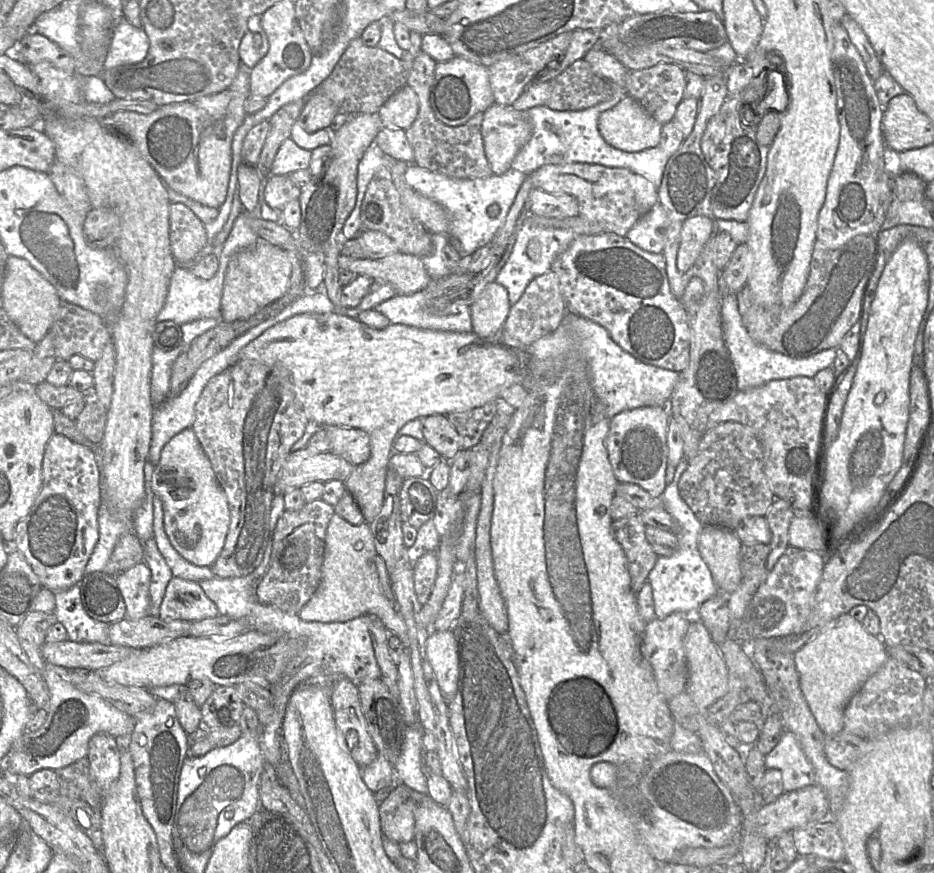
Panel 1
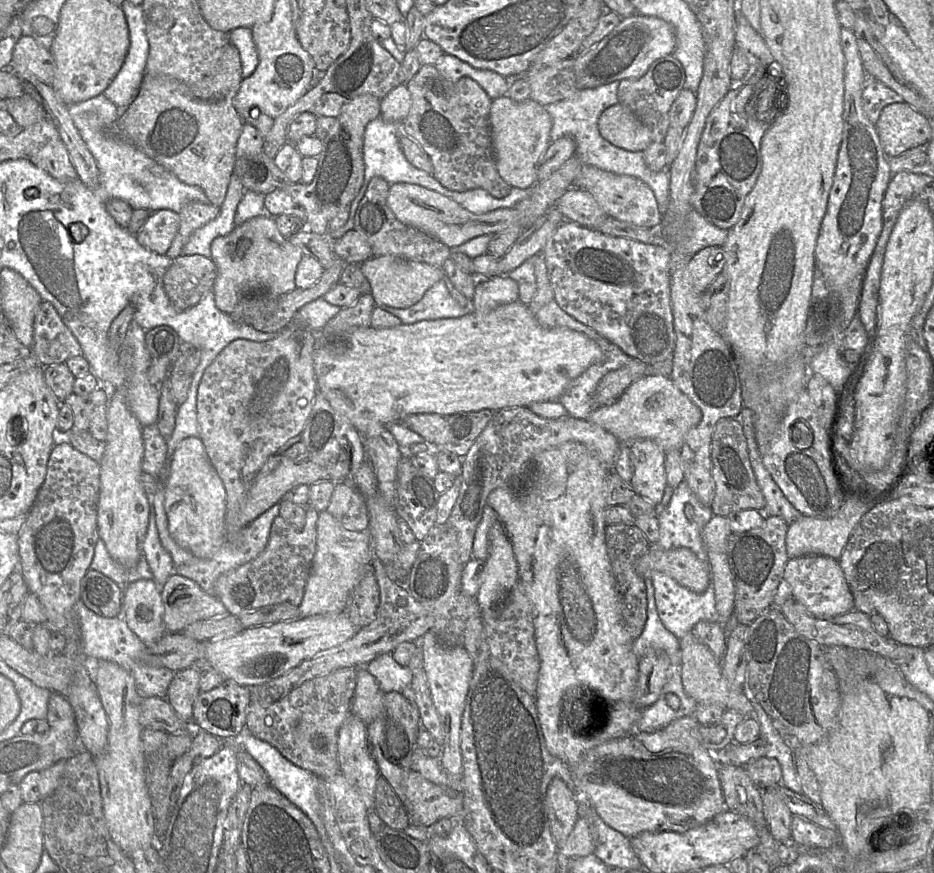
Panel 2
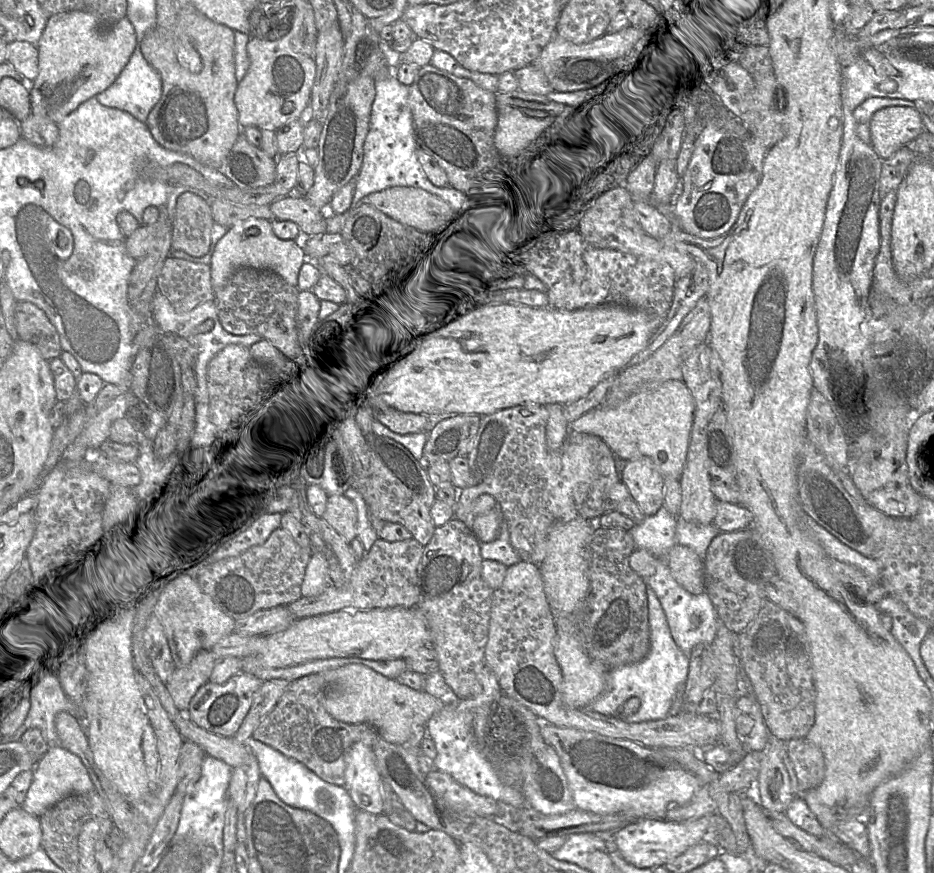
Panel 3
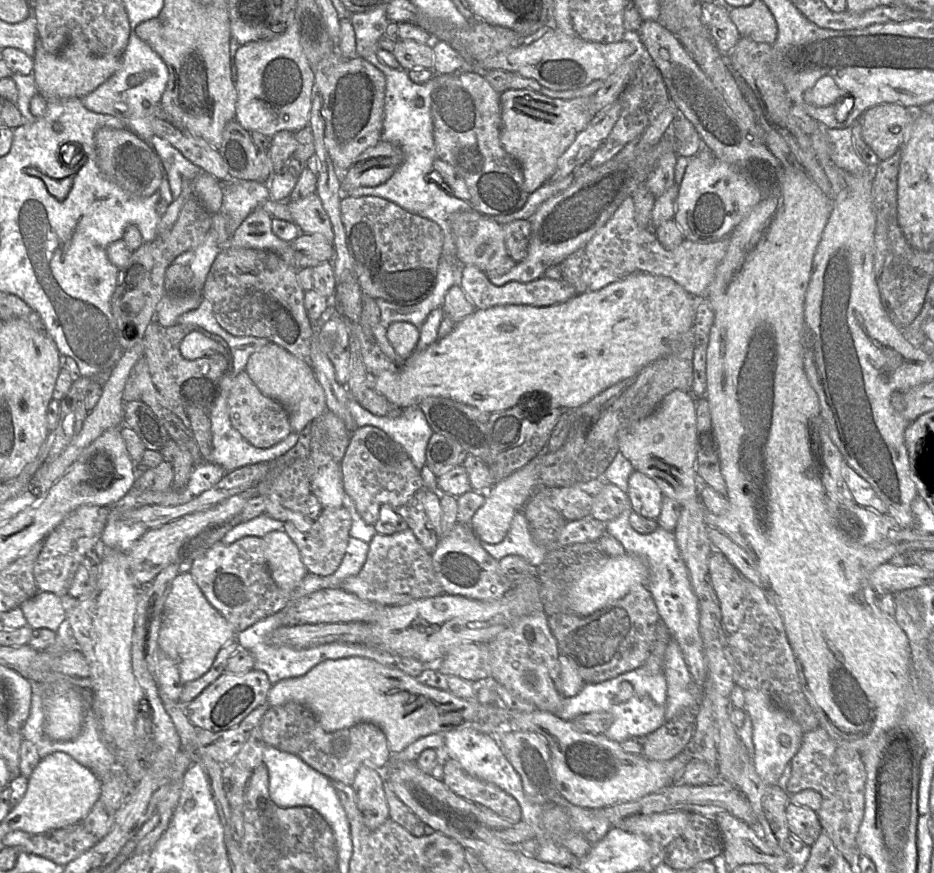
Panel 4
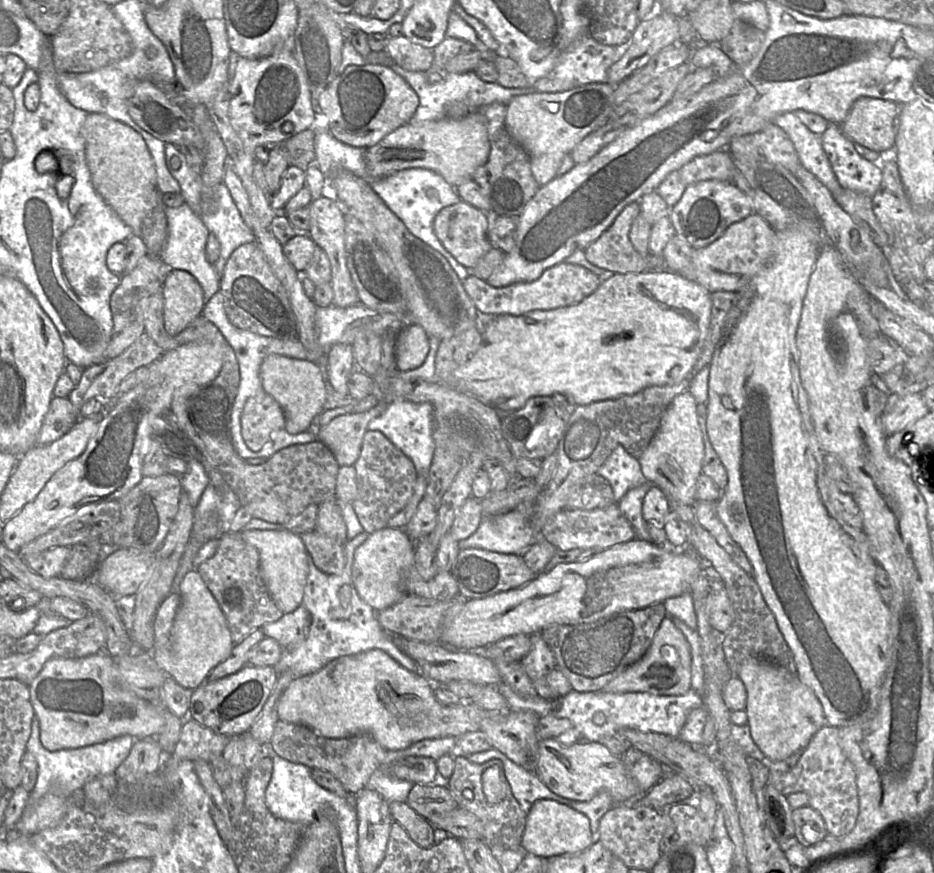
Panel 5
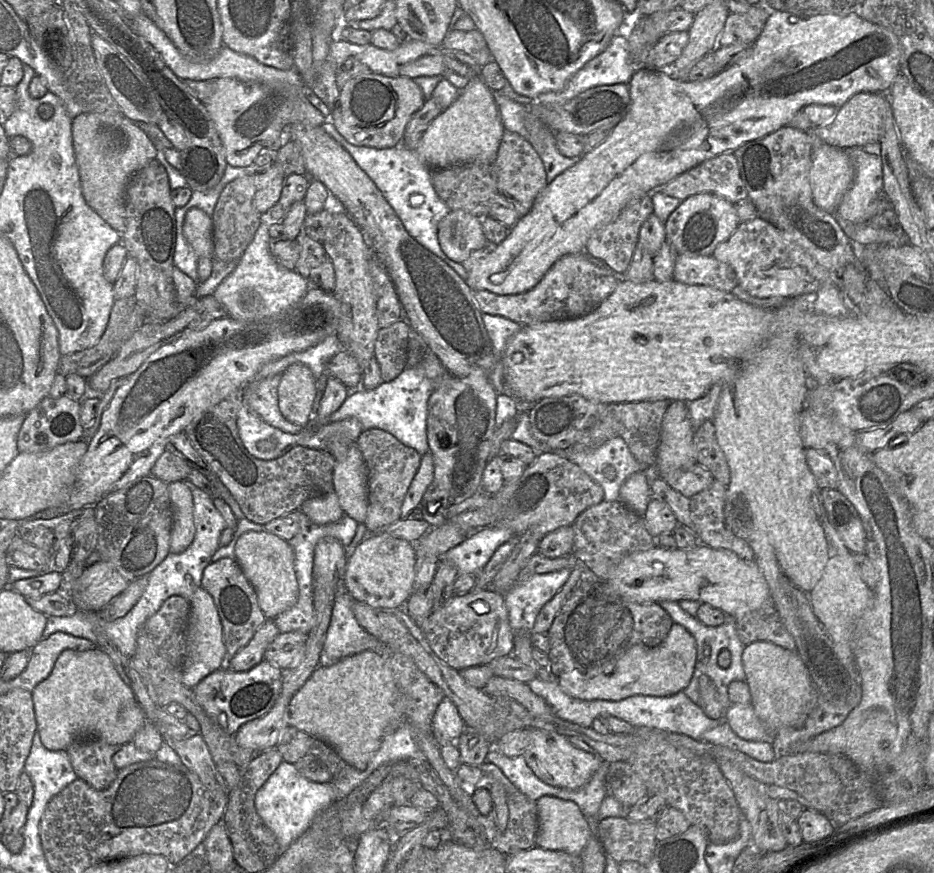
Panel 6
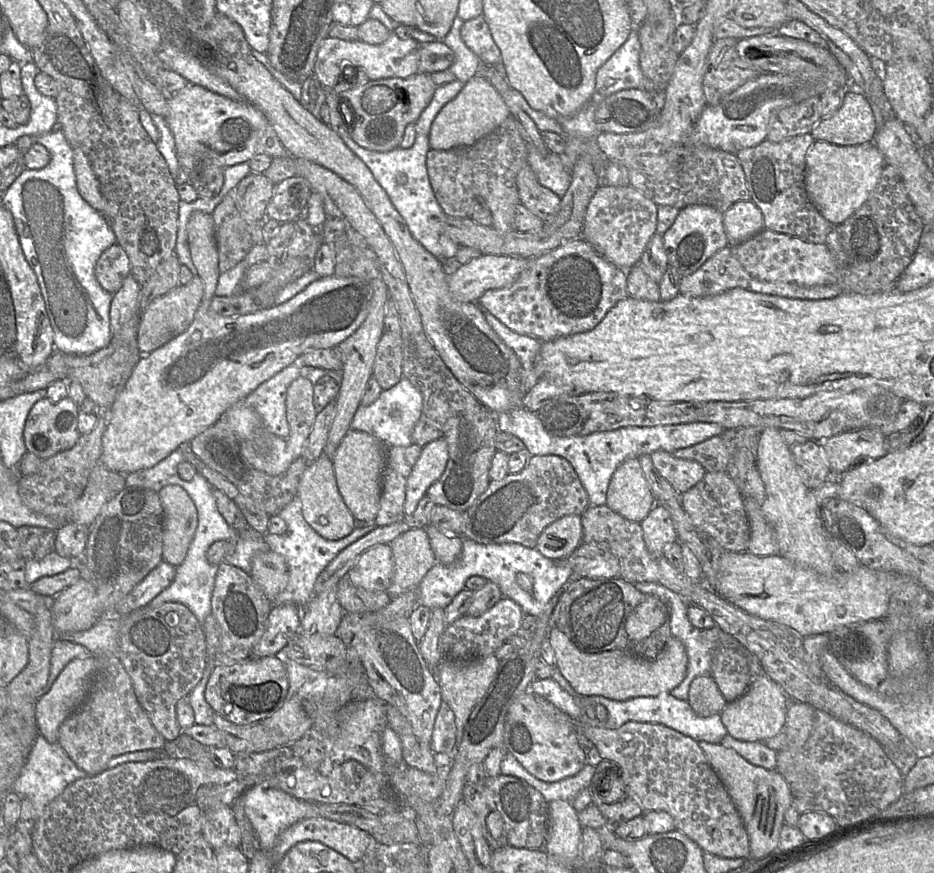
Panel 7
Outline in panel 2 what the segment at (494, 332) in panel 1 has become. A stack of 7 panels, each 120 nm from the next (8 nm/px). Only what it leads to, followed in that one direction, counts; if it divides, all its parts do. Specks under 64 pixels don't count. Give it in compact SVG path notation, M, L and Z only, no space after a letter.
M507 275L481 279L475 285L470 310L487 312L499 305L518 301L517 283Z

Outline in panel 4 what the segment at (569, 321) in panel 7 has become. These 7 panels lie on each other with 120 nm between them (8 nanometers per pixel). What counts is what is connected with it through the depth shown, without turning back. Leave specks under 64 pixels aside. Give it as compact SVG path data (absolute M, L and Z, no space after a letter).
M465 265L462 268L460 286L477 309L487 309L500 305L551 306L566 302L577 295L575 288L568 282L545 276L527 283L509 281L502 286L495 286L489 281L484 271L471 265Z

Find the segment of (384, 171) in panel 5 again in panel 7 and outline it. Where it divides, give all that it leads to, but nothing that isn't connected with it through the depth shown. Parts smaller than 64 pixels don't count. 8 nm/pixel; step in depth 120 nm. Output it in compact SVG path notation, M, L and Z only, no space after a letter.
M477 74L467 81L458 95L447 103L432 123L429 145L432 150L469 146L497 129L510 115L509 109L491 83Z

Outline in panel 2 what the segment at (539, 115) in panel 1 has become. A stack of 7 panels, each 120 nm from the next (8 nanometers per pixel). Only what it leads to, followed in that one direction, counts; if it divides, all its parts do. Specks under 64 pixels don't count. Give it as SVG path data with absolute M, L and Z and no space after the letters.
M614 81L594 88L582 89L571 99L543 105L552 119L550 133L551 142L569 136L575 140L575 156L583 165L594 166L607 172L618 175L636 177L646 183L653 191L658 203L661 216L665 213L669 202L669 173L668 168L654 172L648 168L643 151L632 152L612 145L605 140L598 129L598 120L601 113L619 103L618 87L620 81Z

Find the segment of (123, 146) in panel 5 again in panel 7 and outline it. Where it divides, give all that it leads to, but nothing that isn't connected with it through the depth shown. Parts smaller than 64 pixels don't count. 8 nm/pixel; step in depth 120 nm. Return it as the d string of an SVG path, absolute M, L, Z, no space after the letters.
M76 147L72 148L72 150L73 166L79 194L94 210L101 213L104 209L104 199L91 164L80 148Z

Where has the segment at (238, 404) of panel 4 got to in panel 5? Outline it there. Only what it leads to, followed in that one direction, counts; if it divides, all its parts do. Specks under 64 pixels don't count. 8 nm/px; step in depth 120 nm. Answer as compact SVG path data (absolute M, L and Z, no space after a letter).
M264 391L250 397L241 414L242 437L252 451L259 451L274 431L285 428L281 406Z

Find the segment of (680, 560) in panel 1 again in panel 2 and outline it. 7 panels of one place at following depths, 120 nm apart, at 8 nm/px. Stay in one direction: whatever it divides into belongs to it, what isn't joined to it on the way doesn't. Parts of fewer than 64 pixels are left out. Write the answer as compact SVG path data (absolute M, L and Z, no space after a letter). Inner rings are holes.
M685 480L681 481L676 488L666 486L661 501L655 505L655 515L659 524L659 540L655 546L665 550L685 547L690 549L701 561L708 562L701 533L714 514L709 506L704 505L697 498ZM652 571L649 579L654 587L659 618L665 628L678 639L683 638L700 621L718 621L714 585L711 581L707 589L698 594L682 587L670 576L660 571Z

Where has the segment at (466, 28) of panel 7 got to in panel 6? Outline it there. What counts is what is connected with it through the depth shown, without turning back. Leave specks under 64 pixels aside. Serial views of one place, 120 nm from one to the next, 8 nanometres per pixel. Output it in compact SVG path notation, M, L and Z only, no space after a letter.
M476 28L471 31L448 31L441 47L466 53L481 67L494 60L483 34Z

